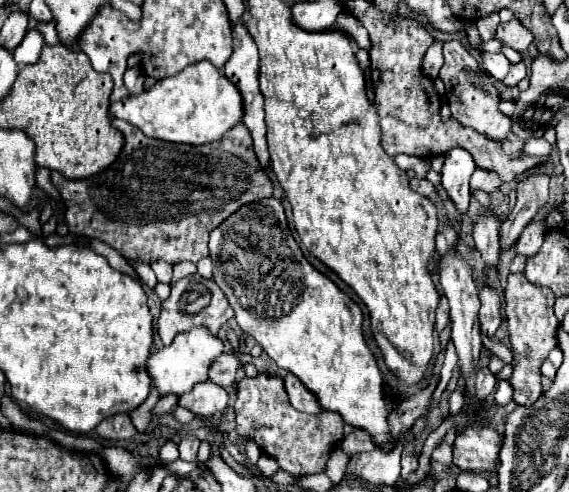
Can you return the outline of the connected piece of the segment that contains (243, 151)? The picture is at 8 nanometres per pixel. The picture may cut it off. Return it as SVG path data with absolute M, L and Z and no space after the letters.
M113 118L111 124L123 134L123 148L117 160L97 176L83 180L69 180L59 172L51 172L51 184L61 192L67 212L67 228L79 236L97 238L115 248L121 256L129 260L145 260L147 264L155 260L165 260L177 264L183 260L199 262L209 256L207 240L209 232L217 228L225 218L237 212L241 206L271 198L273 184L257 168L257 158L253 156L253 140L249 140L249 130L243 124L233 126L221 140L203 146L189 144L165 144L161 140L149 140L141 136L131 124Z

